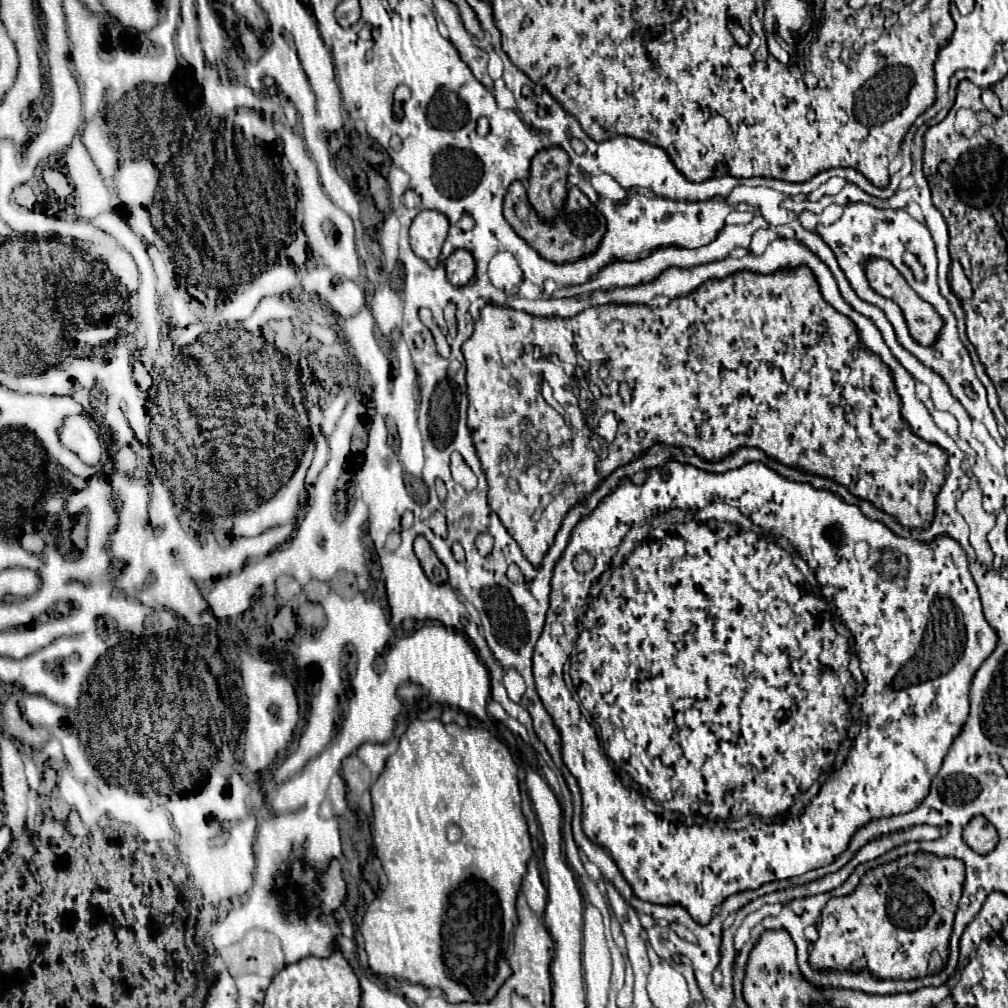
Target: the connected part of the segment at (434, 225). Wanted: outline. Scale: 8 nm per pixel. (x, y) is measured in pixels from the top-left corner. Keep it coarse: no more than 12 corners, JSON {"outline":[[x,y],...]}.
{"outline":[[420,211],[410,225],[412,251],[440,265],[448,219]]}

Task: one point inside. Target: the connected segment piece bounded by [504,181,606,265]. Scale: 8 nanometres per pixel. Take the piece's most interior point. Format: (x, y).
(577, 232)

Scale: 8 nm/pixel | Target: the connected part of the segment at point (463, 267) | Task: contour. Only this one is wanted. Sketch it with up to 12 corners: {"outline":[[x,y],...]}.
{"outline":[[458,249],[446,261],[448,281],[468,285],[476,265],[472,253]]}

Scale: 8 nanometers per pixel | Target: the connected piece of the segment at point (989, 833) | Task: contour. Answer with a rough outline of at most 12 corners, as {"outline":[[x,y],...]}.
{"outline":[[984,817],[964,829],[964,841],[978,855],[988,855],[998,833]]}

